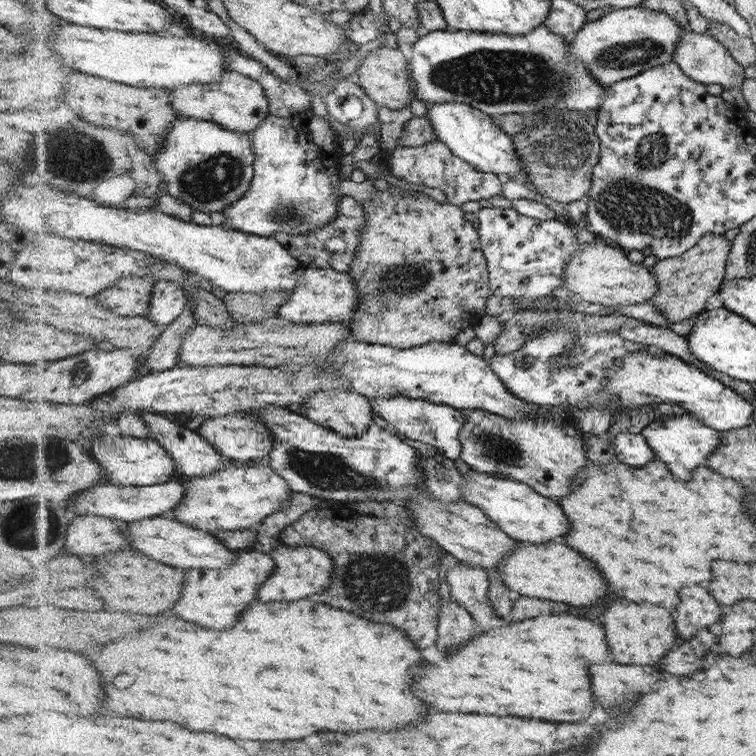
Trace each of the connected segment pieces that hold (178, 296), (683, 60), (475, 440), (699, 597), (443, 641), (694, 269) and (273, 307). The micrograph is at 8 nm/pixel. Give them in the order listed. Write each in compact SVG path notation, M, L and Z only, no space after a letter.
M172 280L157 281L152 297L152 307L148 309L147 317L164 327L176 322L188 304L187 293L178 282Z
M684 29L683 38L679 46L676 46L675 56L672 61L682 68L684 74L694 81L709 84L717 90L742 88L742 81L746 80L743 67L728 52L727 46L723 45L712 34L700 34L692 29Z
M459 409L465 419L458 434L462 450L458 456L472 471L502 475L504 478L523 482L538 493L552 499L568 492L570 480L586 464L584 444L562 432L562 424L553 418L525 418L509 420L484 409Z
M700 586L684 588L680 592L683 602L672 612L674 631L681 639L690 639L698 629L714 629L722 621L724 606L720 605L712 594Z
M441 598L441 614L439 618L440 652L448 652L464 644L472 630L479 630L472 614L454 599Z
M722 234L704 235L684 254L658 261L651 270L659 281L659 294L650 299L649 303L654 304L668 322L682 322L698 314L710 296L716 294L722 286L731 250L732 242Z
M289 291L230 292L225 302L230 314L240 323L256 323L280 314Z

